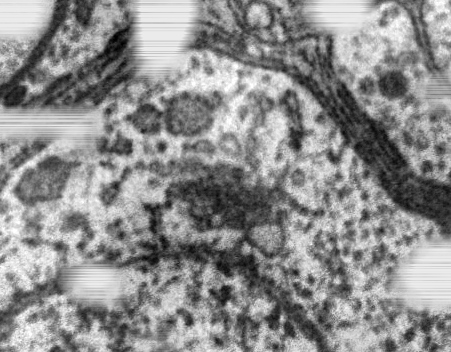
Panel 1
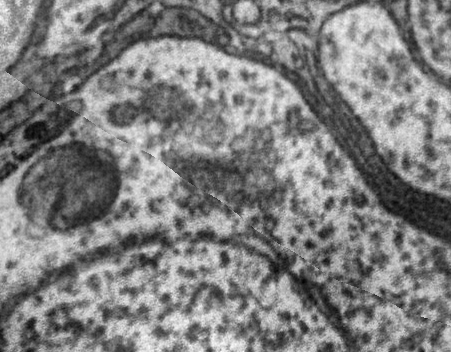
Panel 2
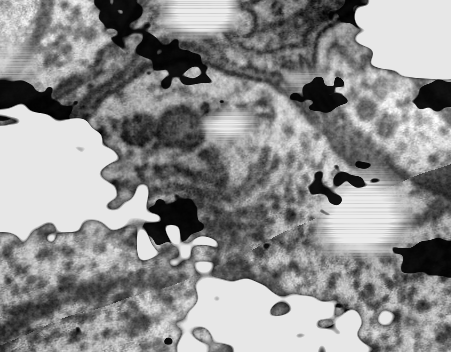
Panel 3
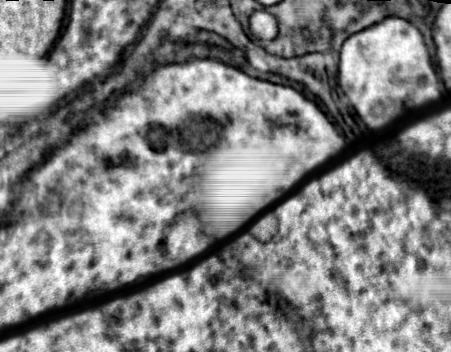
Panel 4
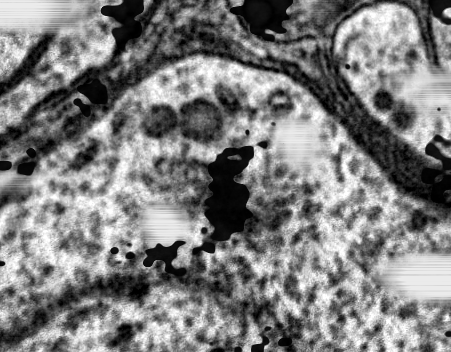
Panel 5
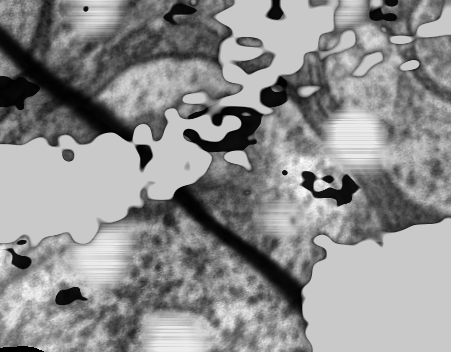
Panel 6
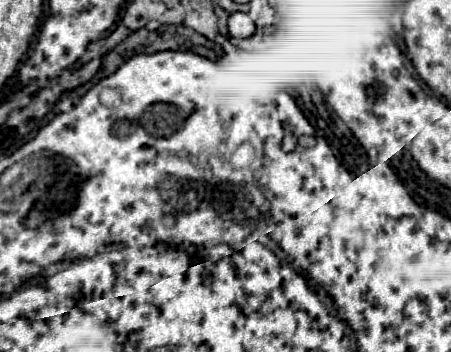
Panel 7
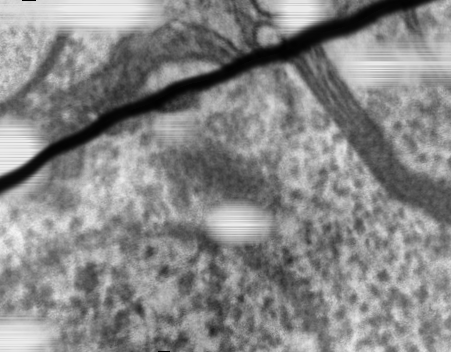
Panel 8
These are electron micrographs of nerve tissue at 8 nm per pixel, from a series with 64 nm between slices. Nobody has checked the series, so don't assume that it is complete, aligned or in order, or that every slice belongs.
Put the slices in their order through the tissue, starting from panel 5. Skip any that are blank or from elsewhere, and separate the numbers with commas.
5, 3, 4, 1, 8, 7, 2, 6

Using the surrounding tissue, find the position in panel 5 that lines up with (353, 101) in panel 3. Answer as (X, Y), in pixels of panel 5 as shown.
(370, 92)

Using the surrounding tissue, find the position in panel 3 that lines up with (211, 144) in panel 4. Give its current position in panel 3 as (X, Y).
(185, 134)

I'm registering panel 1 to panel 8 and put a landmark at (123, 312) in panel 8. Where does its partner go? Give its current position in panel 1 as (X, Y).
(128, 323)

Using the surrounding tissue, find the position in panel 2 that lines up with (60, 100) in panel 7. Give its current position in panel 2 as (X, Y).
(65, 85)

